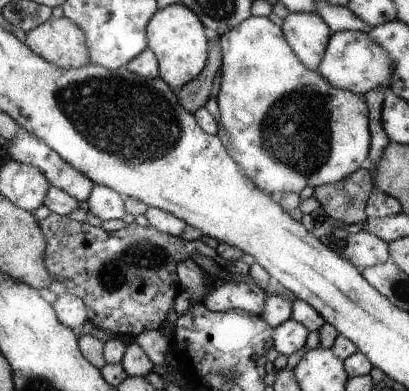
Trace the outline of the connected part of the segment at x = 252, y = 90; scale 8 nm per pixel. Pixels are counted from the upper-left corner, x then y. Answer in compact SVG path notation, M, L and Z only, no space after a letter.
M249 16L243 20L241 24L229 30L227 33L219 36L219 48L222 53L222 66L220 67L221 86L219 86L219 95L217 96L217 103L219 104L219 124L223 128L223 132L229 139L229 144L226 146L228 153L235 158L237 164L241 169L260 189L267 192L269 195L274 192L285 193L301 193L301 191L309 186L311 188L318 188L320 185L328 183L337 183L344 180L347 176L351 176L357 170L361 169L361 164L368 158L368 153L371 151L371 124L368 116L368 104L363 95L345 91L344 89L337 89L330 86L324 77L315 70L309 69L299 57L296 56L295 50L288 44L287 38L284 37L284 30L281 26L277 26L269 20L268 17Z

